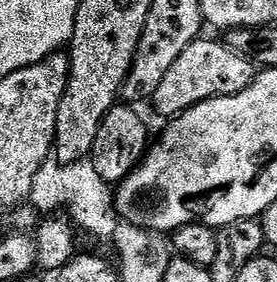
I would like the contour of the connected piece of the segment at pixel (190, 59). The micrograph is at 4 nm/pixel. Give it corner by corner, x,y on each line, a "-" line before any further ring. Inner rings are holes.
199,39
187,47
184,53
176,59
176,63
172,63
168,73
156,87
152,104
160,116
166,117
165,119
173,119
178,114
213,97
227,97
244,91
244,87
248,87
254,82
255,76
255,66
243,56
239,55
237,58
216,41

